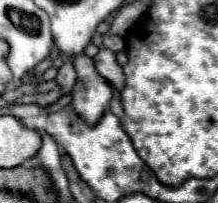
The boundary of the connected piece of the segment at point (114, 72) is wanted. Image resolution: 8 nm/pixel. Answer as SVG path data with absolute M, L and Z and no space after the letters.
M100 49L98 55L94 57L94 65L96 65L98 75L102 75L102 77L104 77L108 83L112 83L116 89L122 89L122 87L124 87L124 73L122 73L122 67L116 63L114 51L110 51L110 49Z

